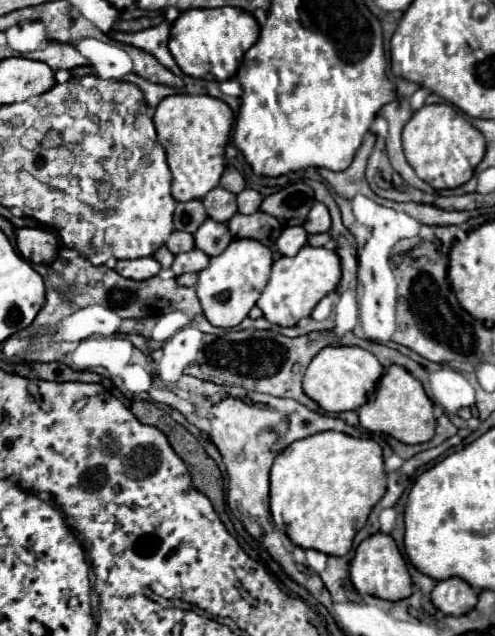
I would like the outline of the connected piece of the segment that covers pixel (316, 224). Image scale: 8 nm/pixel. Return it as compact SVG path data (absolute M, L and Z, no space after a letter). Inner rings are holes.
M316 202L304 222L304 230L308 234L320 234L320 232L328 232L330 228L330 214L328 214L328 208L320 202Z

